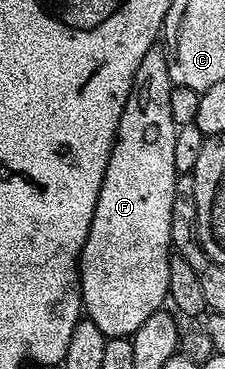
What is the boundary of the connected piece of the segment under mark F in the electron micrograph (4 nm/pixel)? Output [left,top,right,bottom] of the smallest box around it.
[80,47,178,338]

